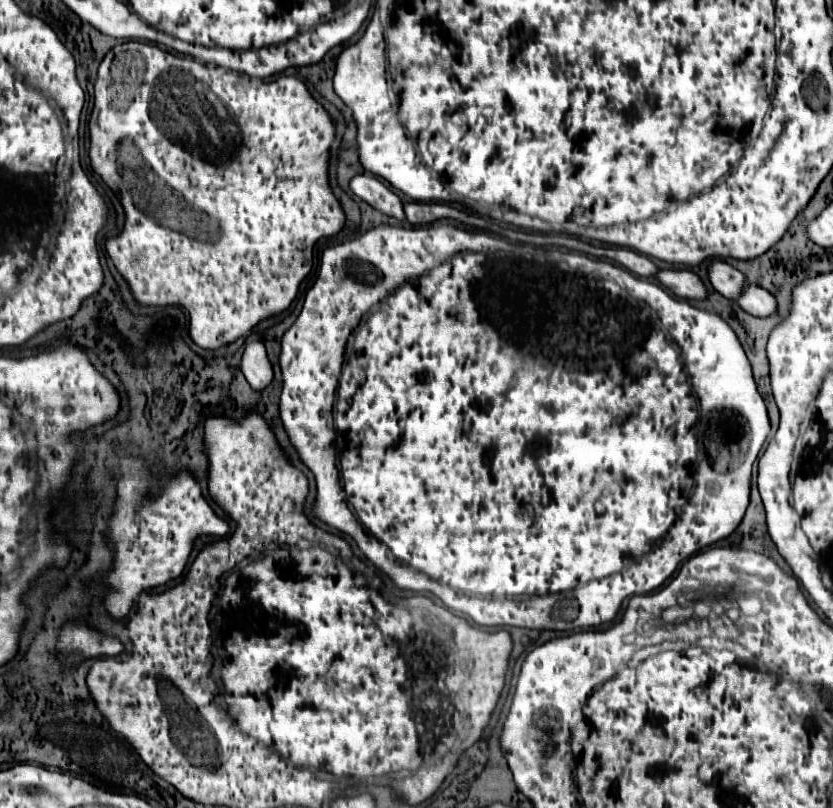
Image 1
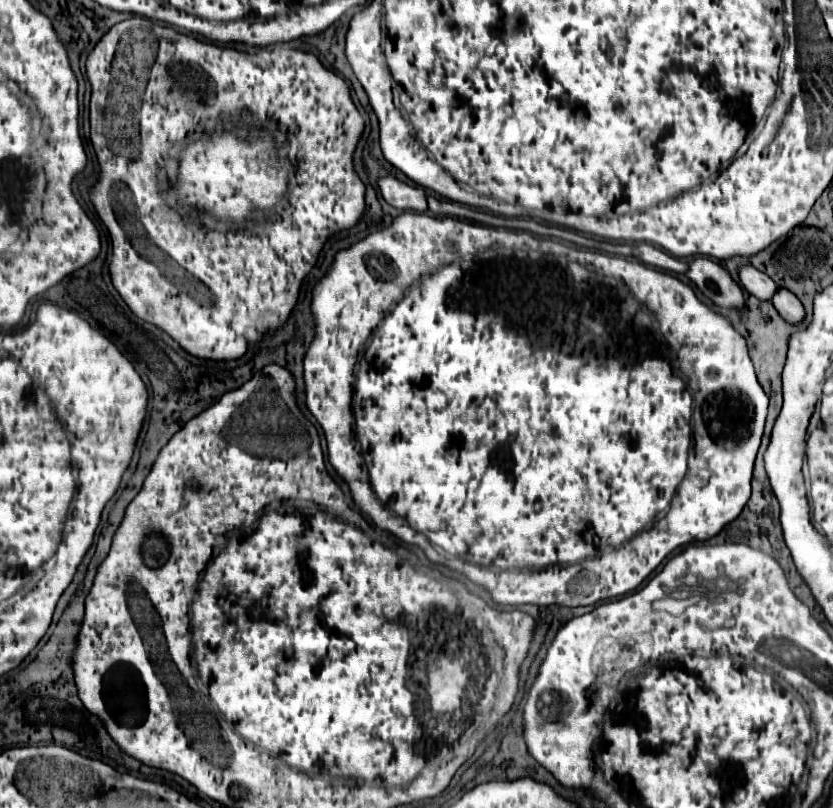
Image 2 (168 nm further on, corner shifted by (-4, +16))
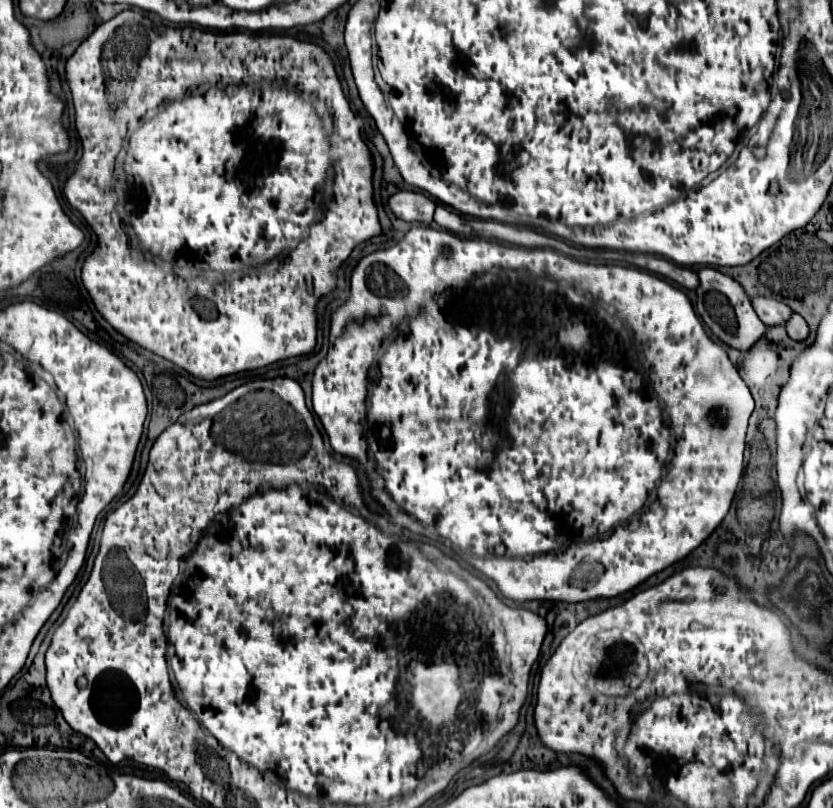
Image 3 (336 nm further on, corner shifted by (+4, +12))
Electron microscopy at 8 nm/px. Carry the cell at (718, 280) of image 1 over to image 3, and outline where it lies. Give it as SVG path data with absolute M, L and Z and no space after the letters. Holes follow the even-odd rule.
M753 298L753 308L759 314L759 318L767 324L767 326L781 326L787 324L787 320L791 318L791 308L773 300L773 298Z

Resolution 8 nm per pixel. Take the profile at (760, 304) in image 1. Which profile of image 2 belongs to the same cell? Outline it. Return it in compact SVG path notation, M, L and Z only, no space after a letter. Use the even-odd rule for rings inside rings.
M779 288L773 298L771 298L771 304L777 308L777 312L781 316L785 316L785 320L789 320L791 324L797 324L803 320L805 316L805 310L803 310L803 304L799 302L799 298L789 292L787 288Z

